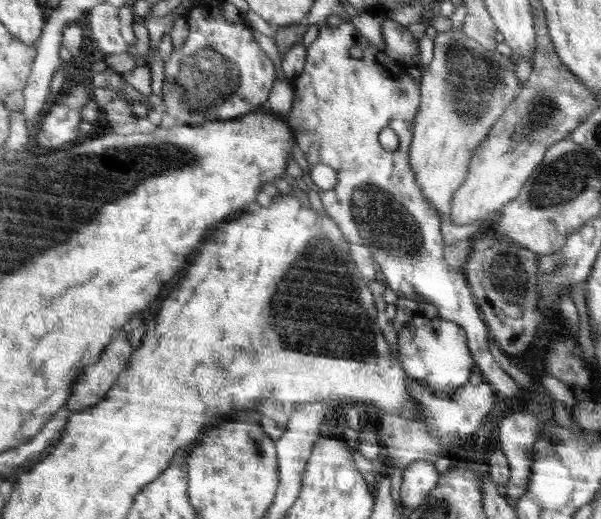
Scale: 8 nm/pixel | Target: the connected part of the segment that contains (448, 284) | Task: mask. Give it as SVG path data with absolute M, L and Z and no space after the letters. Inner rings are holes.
M325 21L318 22L316 25L319 26L319 31L315 36L314 42L312 42L312 44L307 48L304 70L297 78L294 78L294 104L292 104L292 109L287 116L287 120L289 121L290 126L294 126L294 131L298 131L298 135L301 136L301 141L298 142L298 148L304 152L306 162L311 166L316 164L326 164L336 171L337 183L334 188L326 191L323 189L318 190L322 206L326 209L327 215L331 216L334 219L334 222L337 222L337 225L340 227L342 234L345 235L345 239L348 242L370 248L372 257L374 257L375 261L380 265L379 269L386 277L386 284L388 284L388 286L397 293L398 297L406 297L418 302L422 301L432 303L437 307L440 317L446 320L451 320L452 322L457 322L458 325L468 332L469 341L471 342L469 344L469 348L477 359L482 380L489 382L493 386L493 390L496 390L497 395L505 397L509 402L509 405L512 404L513 410L518 407L523 407L531 401L534 402L534 400L528 397L525 393L520 396L520 391L522 391L521 387L516 383L516 381L514 381L514 379L512 379L512 377L510 377L510 375L508 375L508 373L506 373L506 371L502 369L500 365L498 365L498 363L496 363L496 361L494 361L493 356L490 354L490 332L488 327L484 326L484 322L482 322L482 318L480 318L481 312L478 312L478 308L474 306L474 300L470 300L470 298L475 297L472 296L473 290L470 290L470 288L466 286L466 282L462 280L462 276L460 276L460 278L454 278L454 274L456 274L456 272L446 264L444 257L445 243L440 233L440 215L436 210L434 210L434 208L430 208L430 204L426 202L425 196L422 194L421 186L417 183L417 179L415 178L415 172L410 166L409 146L412 145L413 129L416 124L416 116L421 105L421 88L418 87L419 82L412 80L412 78L407 75L405 66L401 65L400 62L395 62L386 55L384 51L375 47L351 22L343 22L337 27L328 26L325 24ZM352 46L358 46L358 48L362 49L362 59L350 58L348 50L350 50ZM384 128L389 128L398 135L400 145L394 151L387 152L379 142L379 134Z

